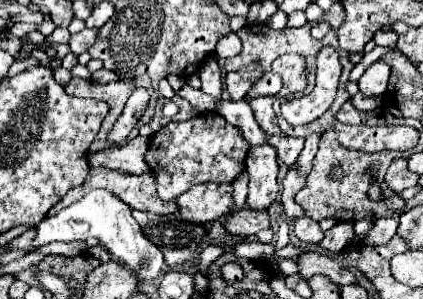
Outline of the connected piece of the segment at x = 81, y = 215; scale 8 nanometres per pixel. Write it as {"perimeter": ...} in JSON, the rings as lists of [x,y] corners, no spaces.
{"perimeter":[[[103,189],[89,191],[73,205],[61,209],[55,217],[45,217],[37,225],[37,233],[29,249],[49,245],[53,241],[85,241],[87,237],[97,237],[113,255],[113,259],[129,267],[137,277],[155,279],[163,271],[165,265],[163,253],[143,235],[139,223],[131,217],[131,207],[127,207],[127,203],[111,195],[111,191],[103,191]]]}

